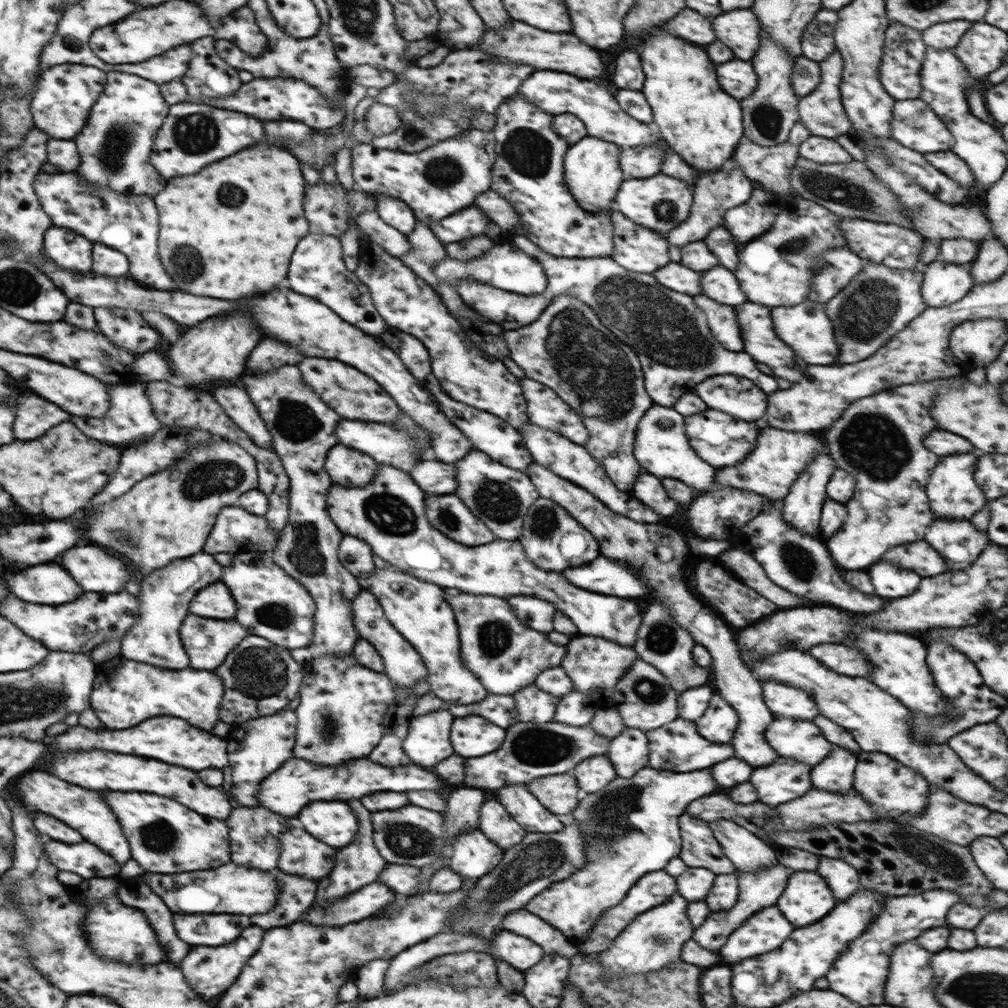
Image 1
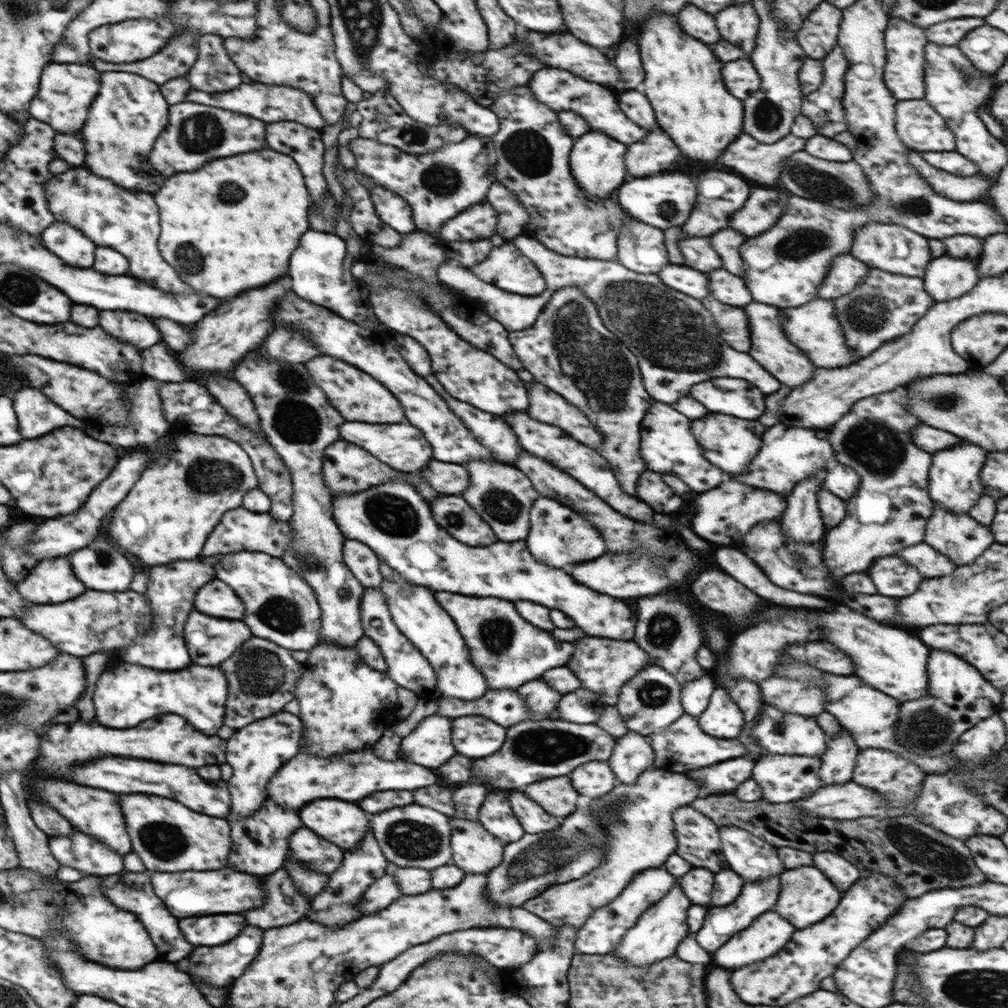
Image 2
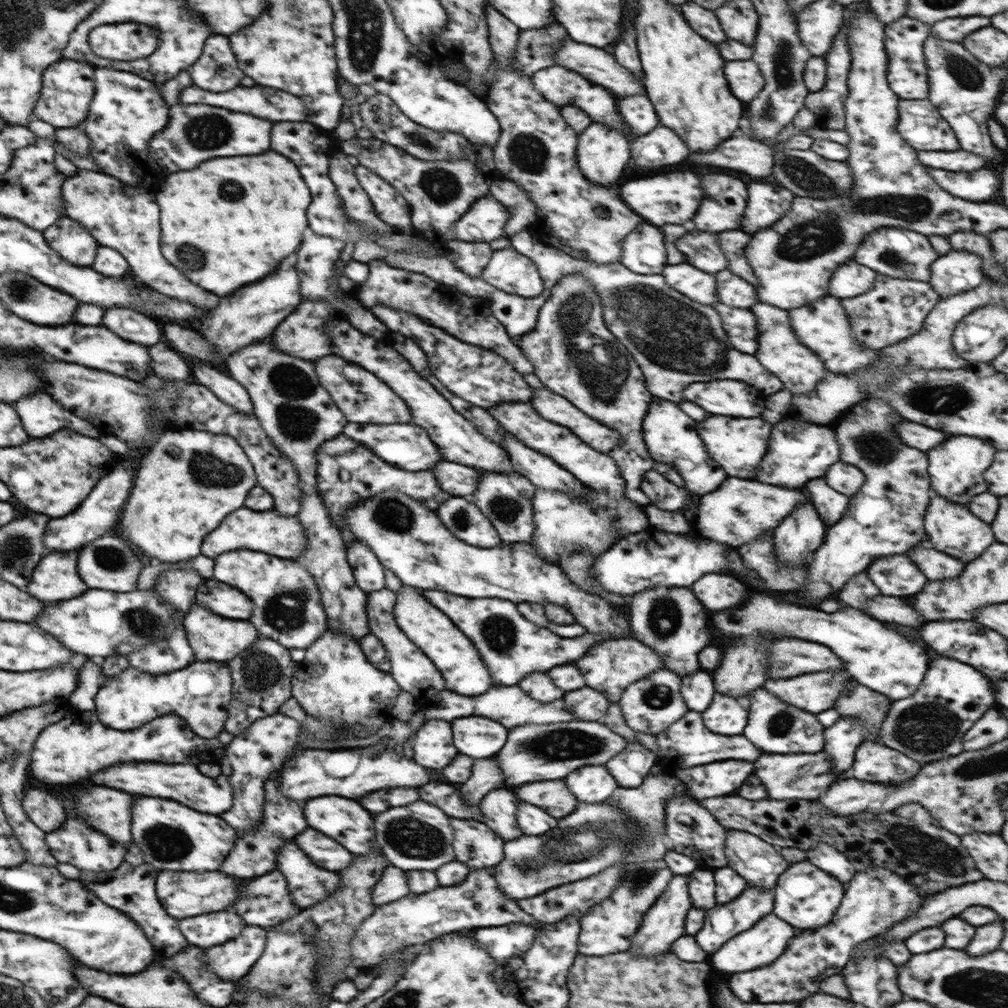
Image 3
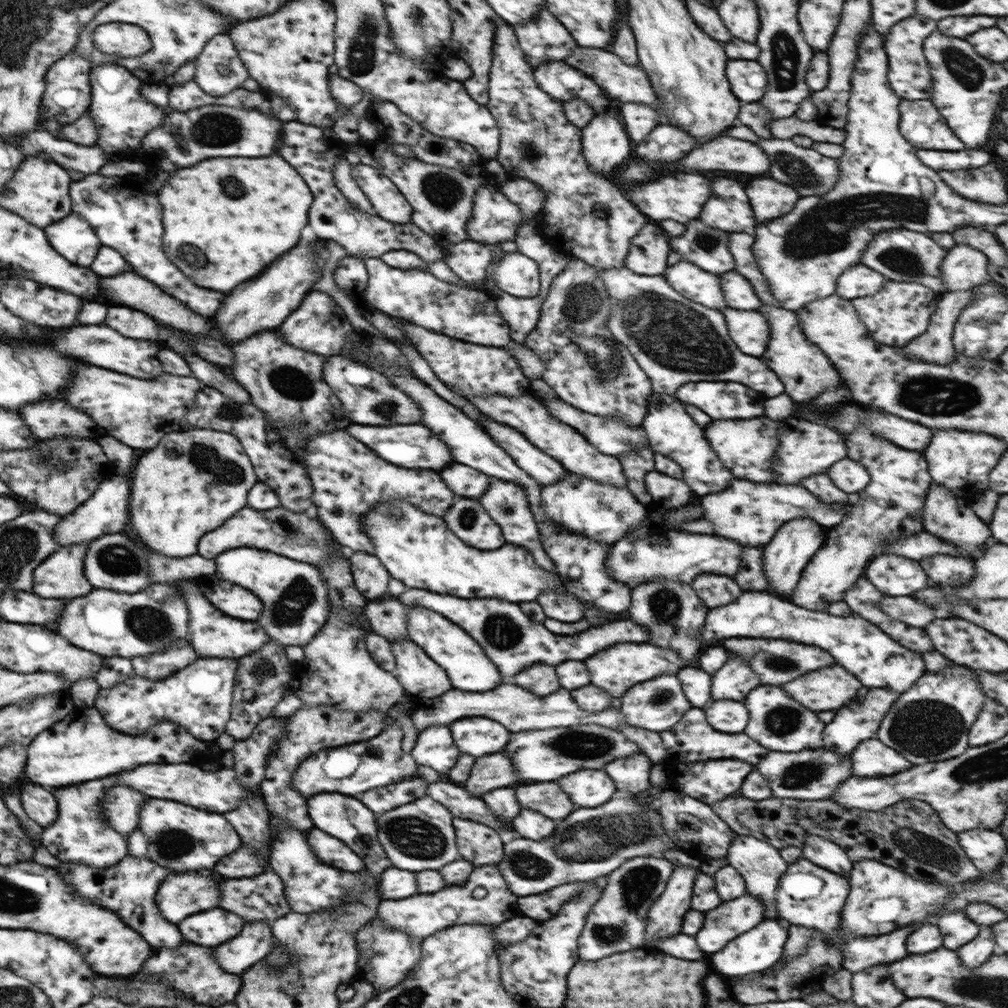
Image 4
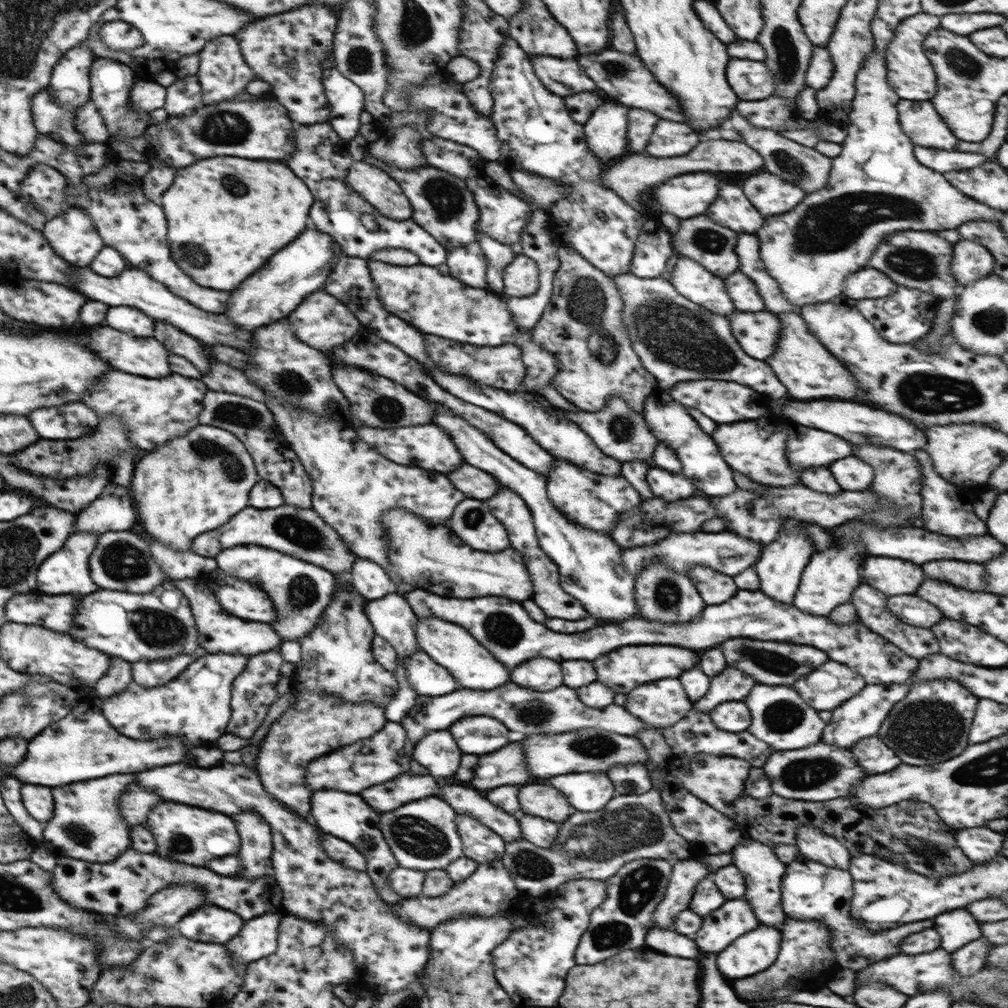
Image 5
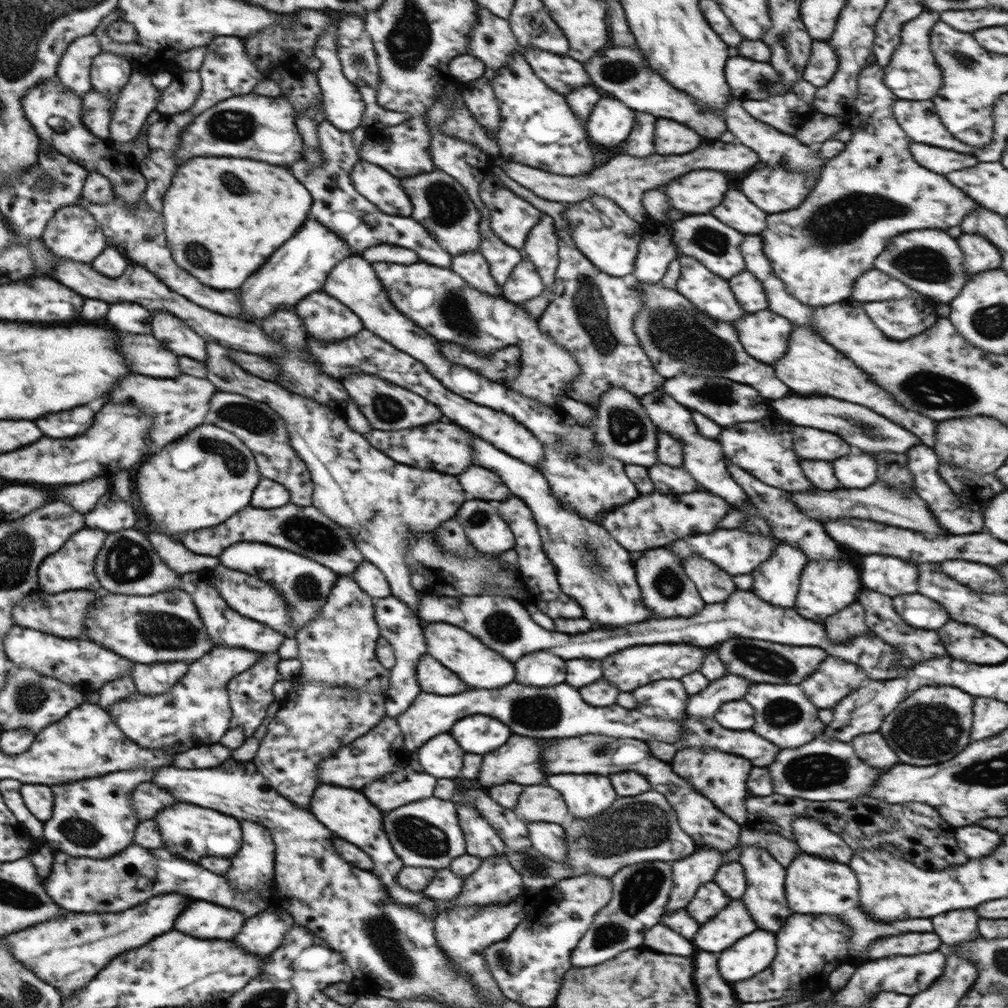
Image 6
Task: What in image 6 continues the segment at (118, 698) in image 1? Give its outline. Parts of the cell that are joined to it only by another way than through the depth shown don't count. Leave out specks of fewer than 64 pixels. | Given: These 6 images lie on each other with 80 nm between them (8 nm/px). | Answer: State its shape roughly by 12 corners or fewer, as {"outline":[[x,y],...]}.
{"outline":[[214,647],[166,692],[107,711],[150,750],[219,743],[227,684],[262,653]]}

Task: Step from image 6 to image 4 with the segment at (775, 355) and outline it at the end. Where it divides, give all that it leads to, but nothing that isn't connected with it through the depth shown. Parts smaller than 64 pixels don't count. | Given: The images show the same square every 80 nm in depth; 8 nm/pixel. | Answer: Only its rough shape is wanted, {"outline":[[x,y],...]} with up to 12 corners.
{"outline":[[720,310],[736,346],[762,356],[769,324],[758,311]]}

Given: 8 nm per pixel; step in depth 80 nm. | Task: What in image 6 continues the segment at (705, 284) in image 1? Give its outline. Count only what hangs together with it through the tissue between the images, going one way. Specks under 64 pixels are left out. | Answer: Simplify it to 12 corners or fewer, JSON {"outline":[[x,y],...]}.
{"outline":[[747,270],[727,280],[746,313],[768,306],[763,284]]}

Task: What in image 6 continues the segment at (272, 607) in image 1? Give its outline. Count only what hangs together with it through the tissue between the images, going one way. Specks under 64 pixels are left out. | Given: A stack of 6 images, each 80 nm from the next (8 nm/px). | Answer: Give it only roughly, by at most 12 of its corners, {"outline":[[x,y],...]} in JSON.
{"outline":[[234,544],[226,568],[276,588],[296,633],[339,577],[270,544]]}

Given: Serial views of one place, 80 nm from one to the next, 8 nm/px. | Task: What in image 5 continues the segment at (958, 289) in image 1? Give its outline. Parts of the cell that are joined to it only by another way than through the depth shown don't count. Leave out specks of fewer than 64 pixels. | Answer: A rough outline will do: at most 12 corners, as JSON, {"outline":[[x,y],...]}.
{"outline":[[979,242],[953,246],[951,272],[961,288],[991,274],[994,257]]}

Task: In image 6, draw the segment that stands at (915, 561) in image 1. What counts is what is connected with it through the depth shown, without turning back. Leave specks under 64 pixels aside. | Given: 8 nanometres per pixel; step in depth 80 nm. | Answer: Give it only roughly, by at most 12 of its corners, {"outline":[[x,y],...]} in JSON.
{"outline":[[970,560],[937,566],[976,592],[1006,594],[998,572]]}

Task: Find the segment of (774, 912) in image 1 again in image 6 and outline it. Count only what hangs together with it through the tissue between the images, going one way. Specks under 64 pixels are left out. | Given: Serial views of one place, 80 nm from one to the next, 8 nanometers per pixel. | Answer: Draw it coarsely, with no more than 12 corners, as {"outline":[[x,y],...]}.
{"outline":[[756,930],[718,958],[724,980],[738,982],[766,970],[776,934]]}

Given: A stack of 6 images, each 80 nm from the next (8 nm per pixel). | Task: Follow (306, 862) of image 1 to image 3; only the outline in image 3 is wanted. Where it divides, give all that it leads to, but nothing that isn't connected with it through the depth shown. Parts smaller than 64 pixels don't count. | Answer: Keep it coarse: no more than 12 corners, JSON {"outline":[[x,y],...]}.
{"outline":[[314,828],[296,836],[320,868],[344,870],[352,854]]}

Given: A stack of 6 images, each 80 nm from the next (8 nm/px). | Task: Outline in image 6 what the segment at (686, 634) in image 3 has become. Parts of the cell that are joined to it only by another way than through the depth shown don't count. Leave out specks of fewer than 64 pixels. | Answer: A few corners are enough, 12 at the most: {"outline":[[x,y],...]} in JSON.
{"outline":[[664,546],[634,565],[642,602],[656,618],[704,608],[680,558]]}

